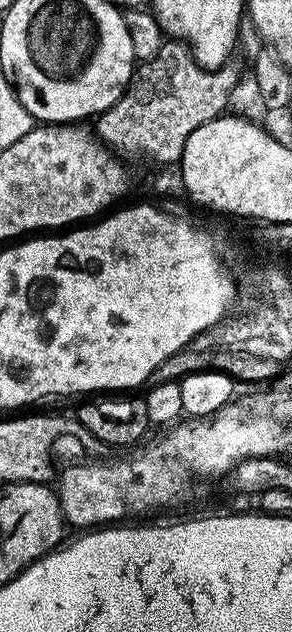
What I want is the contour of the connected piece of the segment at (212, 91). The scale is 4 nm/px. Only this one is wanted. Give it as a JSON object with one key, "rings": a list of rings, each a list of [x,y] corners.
{"rings":[[[173,38],[167,39],[156,55],[141,61],[135,67],[130,85],[124,90],[124,94],[107,112],[97,117],[98,139],[127,161],[155,160],[158,166],[181,161],[184,142],[188,142],[188,134],[192,134],[192,130],[196,130],[199,126],[204,126],[204,122],[214,120],[227,111],[226,103],[229,102],[230,95],[238,84],[238,68],[235,64],[229,62],[213,70],[202,68],[187,44]]]}

